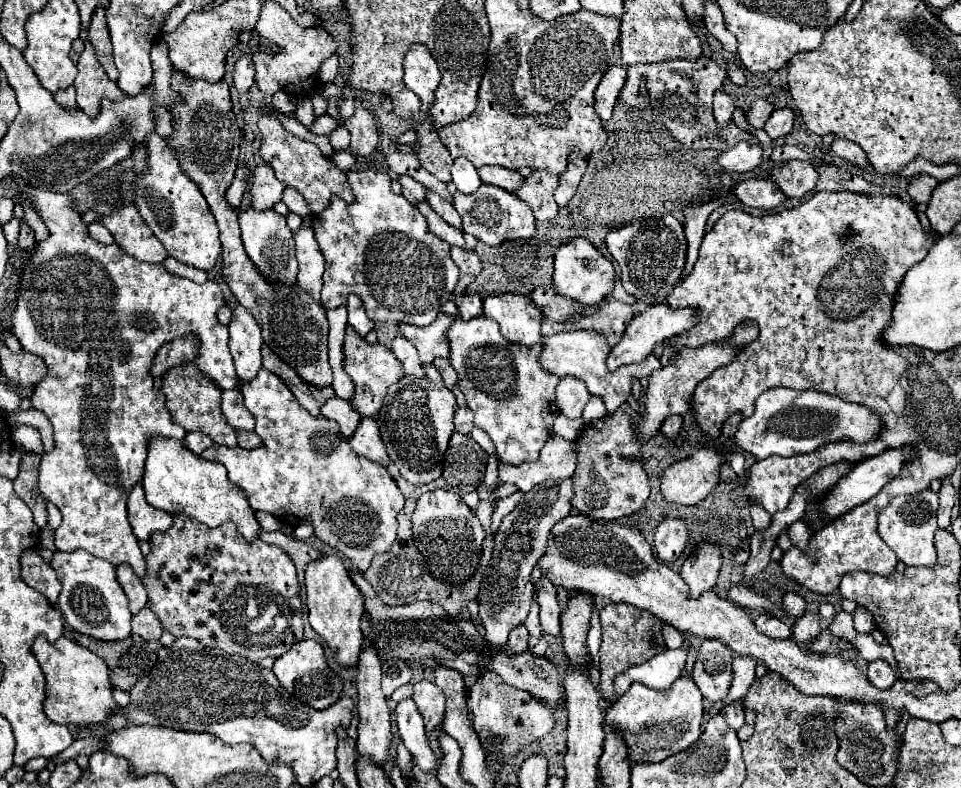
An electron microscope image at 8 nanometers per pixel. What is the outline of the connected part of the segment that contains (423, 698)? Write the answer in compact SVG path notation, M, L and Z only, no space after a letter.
M419 681L419 683L415 683L413 701L415 701L419 713L425 719L427 733L437 731L443 723L443 713L445 713L445 695L443 695L443 691L439 691L439 687L435 683Z

